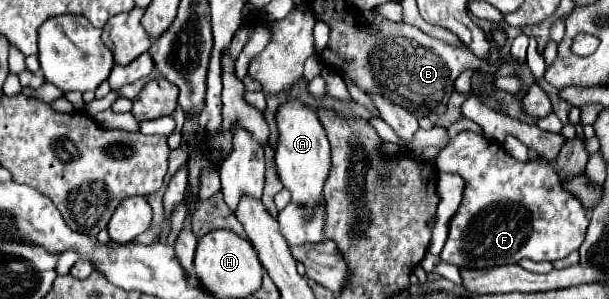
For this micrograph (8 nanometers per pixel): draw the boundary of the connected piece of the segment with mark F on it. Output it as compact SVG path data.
M462 131L440 151L436 165L440 171L460 175L466 183L458 213L448 223L448 239L440 253L444 263L452 263L460 269L488 269L498 265L514 265L526 257L532 261L556 261L582 245L588 227L586 211L580 201L562 189L552 163L540 161L538 157L520 163L498 143L492 143L472 131Z

